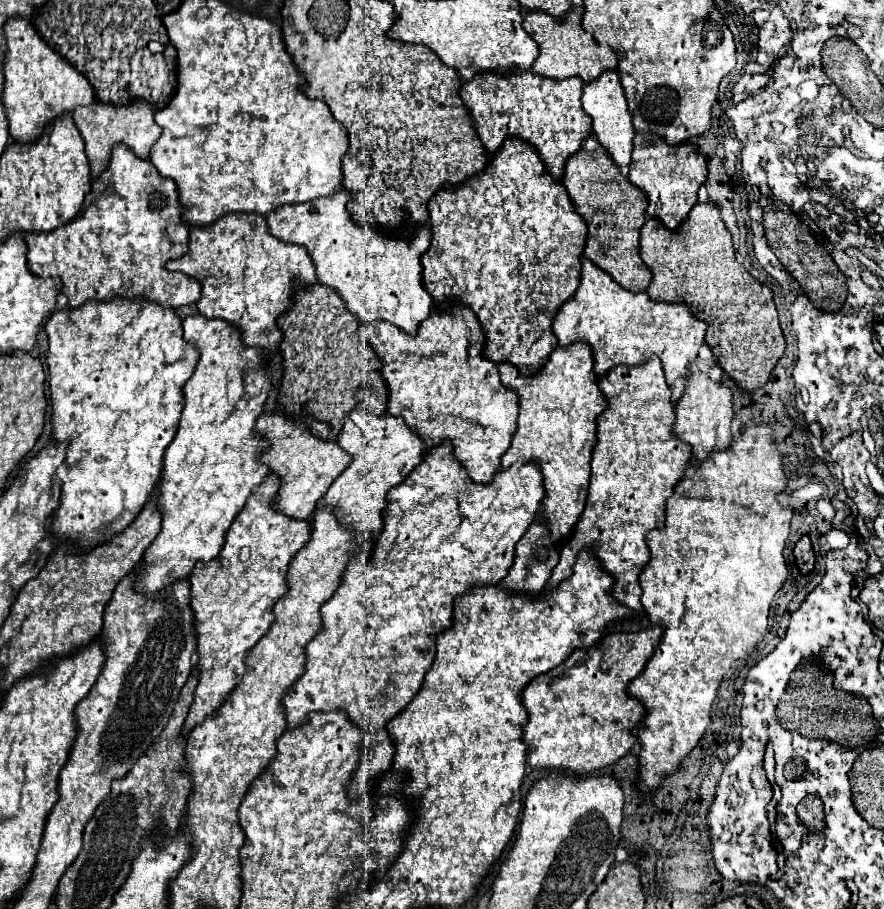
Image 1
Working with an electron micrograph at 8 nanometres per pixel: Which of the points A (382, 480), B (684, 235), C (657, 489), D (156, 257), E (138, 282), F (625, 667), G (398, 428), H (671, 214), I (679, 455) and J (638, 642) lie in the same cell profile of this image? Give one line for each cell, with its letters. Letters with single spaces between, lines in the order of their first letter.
A G
B
C I
D E
F J
H

